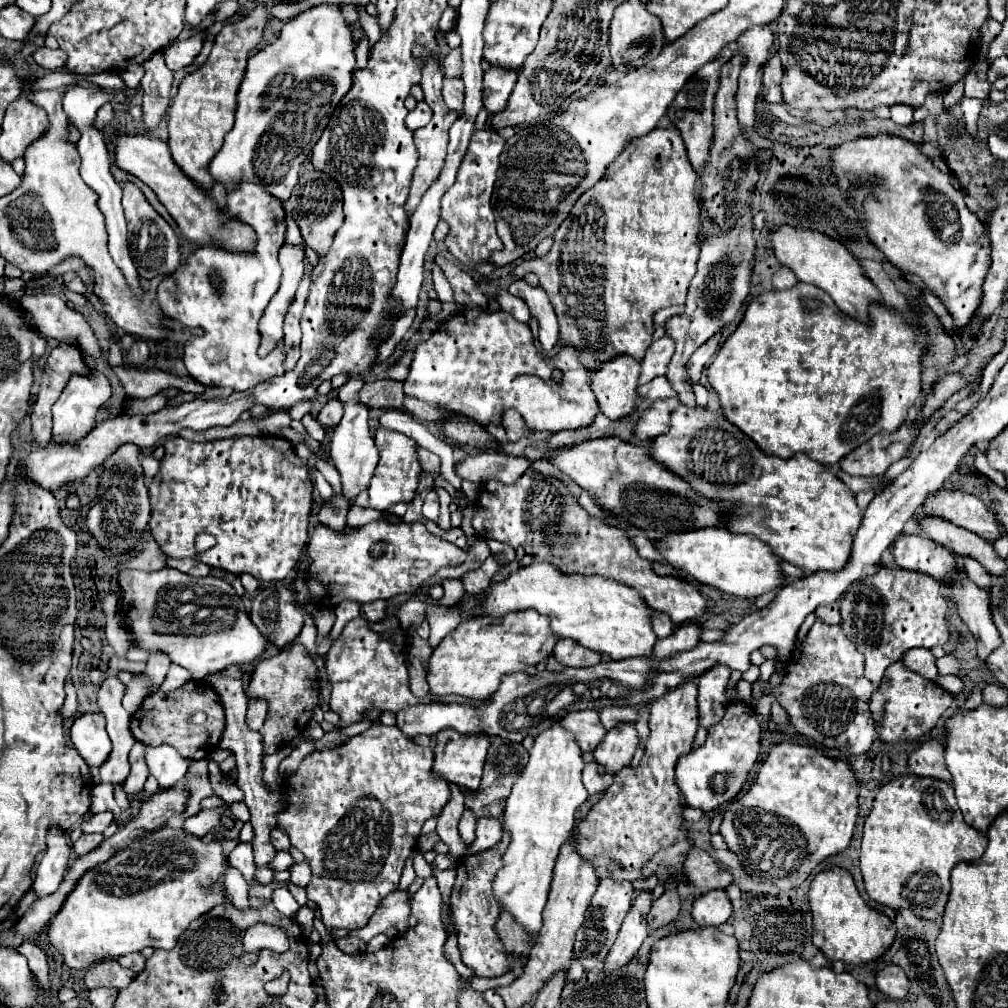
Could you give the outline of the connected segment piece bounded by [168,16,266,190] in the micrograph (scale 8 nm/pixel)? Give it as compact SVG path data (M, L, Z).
M254 16L254 20L240 20L234 24L224 24L222 32L216 36L212 52L202 68L190 72L172 100L168 110L168 146L176 166L194 180L202 190L214 186L214 178L208 172L210 160L222 148L224 134L234 126L236 112L236 94L244 78L248 56L254 52L256 44L262 38L266 20L264 16Z

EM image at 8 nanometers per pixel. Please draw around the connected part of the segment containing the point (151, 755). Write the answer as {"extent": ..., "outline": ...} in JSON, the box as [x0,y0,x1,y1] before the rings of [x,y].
{"extent":[146,746,192,788],"outline":[[[156,746],[148,748],[146,752],[146,764],[150,768],[150,774],[158,780],[160,788],[172,788],[190,768],[192,760],[182,758],[172,746]]]}

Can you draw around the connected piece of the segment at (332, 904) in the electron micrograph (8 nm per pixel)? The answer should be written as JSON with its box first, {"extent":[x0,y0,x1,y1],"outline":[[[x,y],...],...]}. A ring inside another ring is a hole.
{"extent":[278,726,450,930],"outline":[[[374,726],[374,728],[366,730],[364,734],[358,734],[358,736],[350,738],[346,744],[342,744],[338,748],[308,754],[302,760],[300,768],[296,770],[296,774],[292,774],[290,778],[286,778],[286,782],[284,782],[284,794],[290,798],[290,802],[278,814],[278,826],[288,832],[290,840],[292,840],[292,846],[296,846],[298,850],[302,850],[304,856],[306,856],[306,860],[310,862],[312,880],[306,886],[308,900],[312,900],[312,902],[318,904],[318,908],[322,912],[322,920],[324,920],[324,924],[326,924],[328,930],[332,930],[332,928],[358,930],[358,928],[364,928],[368,924],[368,920],[370,920],[372,912],[378,908],[380,900],[386,894],[390,894],[390,892],[394,892],[398,888],[404,862],[406,862],[406,858],[412,854],[412,850],[416,846],[416,836],[420,834],[422,824],[428,818],[438,818],[442,814],[442,808],[450,800],[450,786],[444,784],[442,780],[432,780],[432,748],[424,748],[424,746],[414,744],[412,740],[404,740],[404,736],[400,736],[400,732],[396,732],[396,726]]]}

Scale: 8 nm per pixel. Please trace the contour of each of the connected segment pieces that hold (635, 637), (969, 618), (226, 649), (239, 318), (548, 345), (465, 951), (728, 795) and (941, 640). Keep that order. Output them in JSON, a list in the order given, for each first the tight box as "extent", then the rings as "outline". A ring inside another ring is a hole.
[{"extent":[460,562,658,660],"outline":[[[538,562],[516,570],[500,584],[492,584],[482,604],[478,598],[480,596],[470,596],[460,604],[460,610],[464,614],[476,612],[484,616],[504,616],[512,610],[536,608],[540,614],[550,618],[552,632],[560,638],[572,638],[584,648],[606,654],[612,660],[650,656],[658,640],[652,630],[652,614],[642,594],[614,578],[566,576],[550,568],[550,564]]]},{"extent":[942,576,1000,660],"outline":[[[960,576],[952,588],[942,588],[942,594],[956,604],[960,618],[970,628],[972,636],[978,642],[978,658],[986,660],[1000,644],[1000,634],[992,620],[990,612],[990,596],[986,590],[976,588],[968,576]]]},{"extent":[134,612,270,678],"outline":[[[238,612],[238,620],[234,622],[234,626],[226,628],[226,630],[218,630],[218,632],[212,632],[212,634],[200,634],[200,636],[194,636],[194,634],[158,634],[154,630],[150,630],[150,626],[140,626],[140,624],[150,624],[150,616],[148,620],[136,620],[134,622],[134,630],[136,630],[136,640],[142,648],[146,648],[148,652],[152,650],[162,650],[170,656],[170,660],[174,664],[180,664],[182,668],[186,668],[192,678],[204,678],[208,674],[214,674],[222,668],[228,668],[232,664],[236,666],[242,666],[242,664],[248,664],[252,660],[256,660],[258,656],[262,656],[264,652],[268,652],[270,644],[268,644],[268,638],[266,636],[260,636],[258,628],[252,624],[252,620],[248,618],[246,612]]]},{"extent":[162,182,286,390],"outline":[[[240,182],[236,188],[226,192],[224,220],[238,220],[238,222],[244,222],[244,224],[254,228],[254,232],[256,232],[254,254],[236,254],[236,252],[230,252],[226,248],[220,248],[220,246],[214,246],[214,248],[204,246],[204,248],[198,248],[196,252],[192,252],[192,256],[186,260],[184,266],[180,266],[174,274],[170,274],[162,280],[162,282],[176,282],[176,280],[196,282],[190,288],[190,296],[210,298],[214,302],[214,314],[222,314],[222,334],[202,332],[202,336],[192,338],[186,344],[186,350],[184,350],[184,364],[186,364],[190,376],[204,386],[230,386],[234,390],[248,390],[248,388],[254,388],[256,384],[260,384],[262,380],[272,378],[272,370],[284,370],[282,368],[284,352],[278,346],[274,350],[270,350],[266,356],[258,354],[258,348],[260,348],[260,342],[262,342],[262,336],[260,336],[260,330],[258,330],[258,320],[262,318],[262,314],[264,314],[268,302],[272,300],[272,296],[276,294],[276,290],[280,286],[280,276],[282,276],[282,268],[280,268],[280,262],[278,262],[278,250],[284,244],[284,234],[286,234],[284,218],[286,218],[286,212],[284,212],[284,206],[282,206],[280,200],[276,200],[272,194],[268,194],[258,184]],[[212,270],[216,270],[220,274],[222,294],[218,294],[210,284],[210,272]]]},{"extent":[508,280,558,350],"outline":[[[514,280],[508,288],[508,292],[516,298],[522,298],[528,308],[530,308],[530,314],[538,320],[538,326],[540,326],[540,346],[542,350],[552,350],[556,346],[556,340],[558,340],[558,320],[556,320],[556,312],[548,300],[548,294],[536,286],[532,288],[530,284],[526,284],[524,280]]]},{"extent":[452,844,510,978],"outline":[[[498,844],[498,848],[490,848],[478,856],[464,858],[458,866],[458,876],[452,888],[452,918],[458,926],[458,948],[462,954],[462,962],[474,972],[478,978],[498,978],[510,970],[506,954],[502,944],[498,942],[498,936],[494,932],[494,924],[500,912],[500,904],[496,902],[492,894],[492,882],[496,878],[496,872],[502,864],[504,846]]]},{"extent":[676,702,760,812],"outline":[[[734,702],[726,708],[720,724],[708,730],[706,744],[682,756],[676,764],[676,784],[684,796],[686,806],[704,812],[716,810],[720,804],[732,800],[744,786],[760,750],[760,724],[756,714],[744,702]]]},{"extent":[840,566,950,686],"outline":[[[876,566],[876,572],[872,576],[866,576],[864,580],[854,582],[844,592],[844,600],[840,602],[840,612],[842,612],[844,634],[850,640],[854,640],[856,648],[860,648],[860,652],[866,656],[864,676],[876,686],[880,686],[884,670],[890,664],[900,662],[910,648],[932,648],[938,644],[946,644],[950,636],[950,630],[946,626],[948,602],[940,594],[940,584],[930,576],[924,576],[920,572],[908,572],[904,568]]]}]

